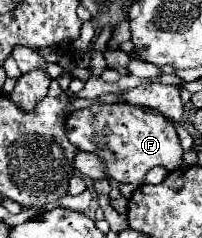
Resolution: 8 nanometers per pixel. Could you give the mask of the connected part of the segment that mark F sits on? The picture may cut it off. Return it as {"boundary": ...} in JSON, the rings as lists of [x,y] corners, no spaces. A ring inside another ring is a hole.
{"boundary":[[[92,104],[90,108],[74,110],[68,116],[66,132],[68,132],[68,140],[74,146],[78,146],[84,152],[94,152],[106,162],[106,172],[110,174],[112,180],[116,180],[120,184],[132,184],[134,188],[144,184],[146,172],[154,166],[164,166],[166,170],[176,170],[182,164],[184,148],[178,140],[178,134],[176,134],[176,128],[172,126],[172,122],[168,122],[162,114],[152,114],[142,108],[118,106],[118,104]]]}

